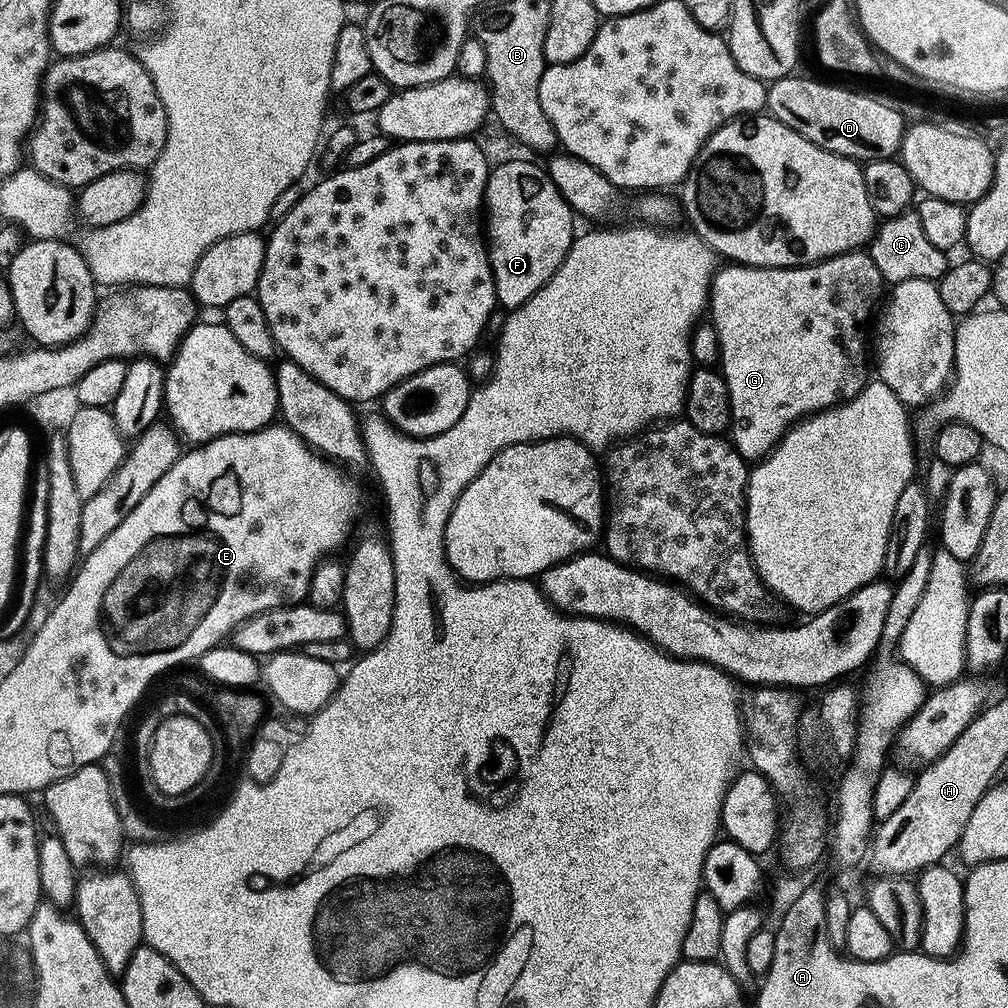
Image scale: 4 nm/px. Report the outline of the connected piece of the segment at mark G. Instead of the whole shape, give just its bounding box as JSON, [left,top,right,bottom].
[710,250,882,462]

